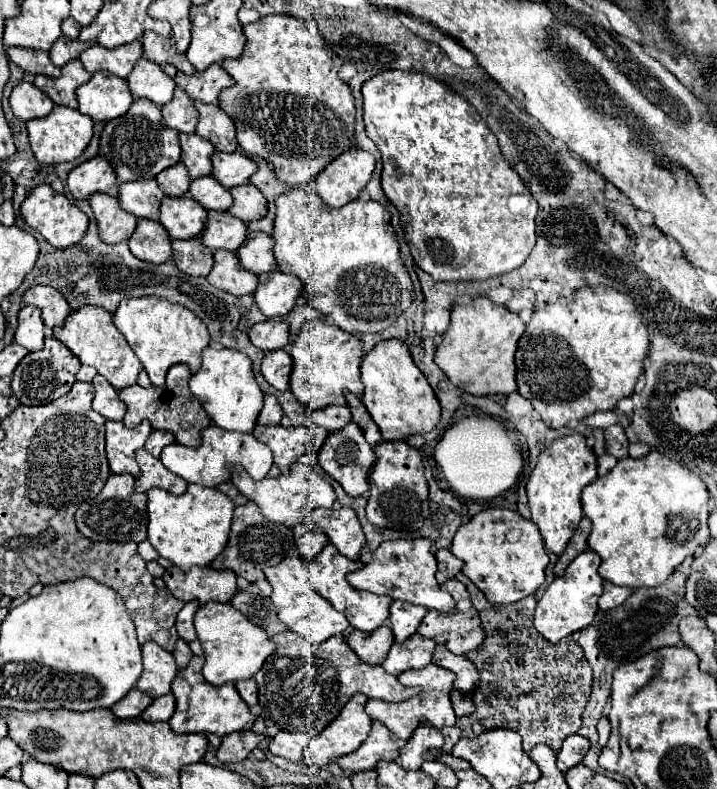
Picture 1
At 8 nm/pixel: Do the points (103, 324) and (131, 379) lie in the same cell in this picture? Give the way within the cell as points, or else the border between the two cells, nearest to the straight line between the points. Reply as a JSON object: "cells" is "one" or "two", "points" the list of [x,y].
{"cells":"one","points":[[108,338],[121,351],[128,361]]}

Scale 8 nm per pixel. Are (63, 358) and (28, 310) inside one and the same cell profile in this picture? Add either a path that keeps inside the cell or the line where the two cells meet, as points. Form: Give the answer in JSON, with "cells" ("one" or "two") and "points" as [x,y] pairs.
{"cells":"two","points":[[30,352],[41,350],[44,347],[44,340],[46,337],[47,329]]}

